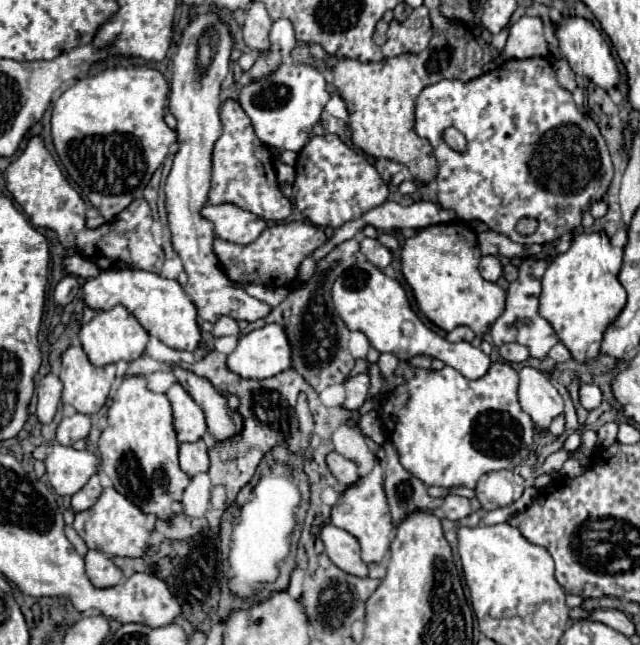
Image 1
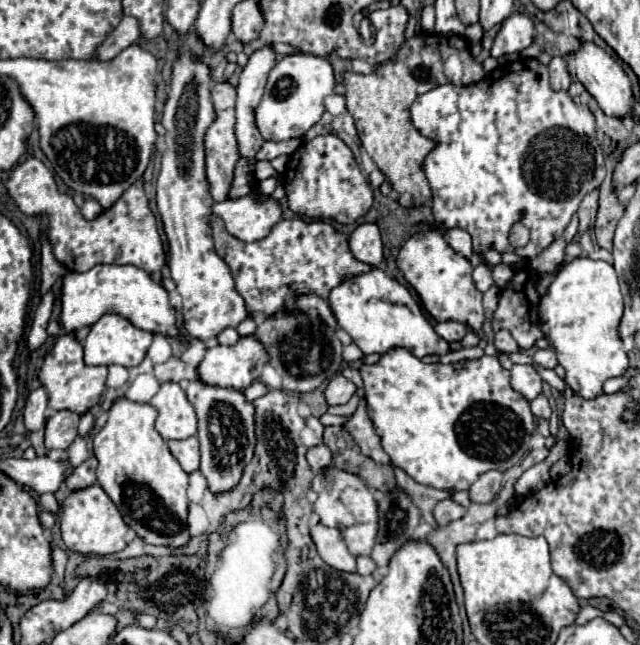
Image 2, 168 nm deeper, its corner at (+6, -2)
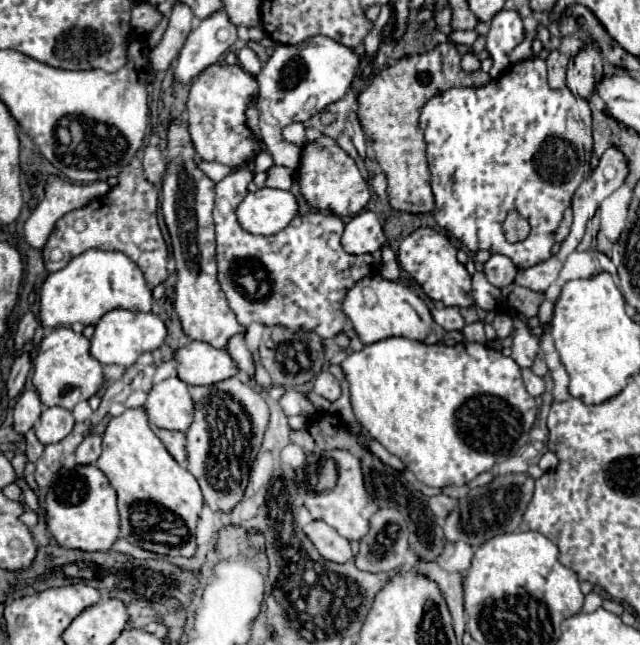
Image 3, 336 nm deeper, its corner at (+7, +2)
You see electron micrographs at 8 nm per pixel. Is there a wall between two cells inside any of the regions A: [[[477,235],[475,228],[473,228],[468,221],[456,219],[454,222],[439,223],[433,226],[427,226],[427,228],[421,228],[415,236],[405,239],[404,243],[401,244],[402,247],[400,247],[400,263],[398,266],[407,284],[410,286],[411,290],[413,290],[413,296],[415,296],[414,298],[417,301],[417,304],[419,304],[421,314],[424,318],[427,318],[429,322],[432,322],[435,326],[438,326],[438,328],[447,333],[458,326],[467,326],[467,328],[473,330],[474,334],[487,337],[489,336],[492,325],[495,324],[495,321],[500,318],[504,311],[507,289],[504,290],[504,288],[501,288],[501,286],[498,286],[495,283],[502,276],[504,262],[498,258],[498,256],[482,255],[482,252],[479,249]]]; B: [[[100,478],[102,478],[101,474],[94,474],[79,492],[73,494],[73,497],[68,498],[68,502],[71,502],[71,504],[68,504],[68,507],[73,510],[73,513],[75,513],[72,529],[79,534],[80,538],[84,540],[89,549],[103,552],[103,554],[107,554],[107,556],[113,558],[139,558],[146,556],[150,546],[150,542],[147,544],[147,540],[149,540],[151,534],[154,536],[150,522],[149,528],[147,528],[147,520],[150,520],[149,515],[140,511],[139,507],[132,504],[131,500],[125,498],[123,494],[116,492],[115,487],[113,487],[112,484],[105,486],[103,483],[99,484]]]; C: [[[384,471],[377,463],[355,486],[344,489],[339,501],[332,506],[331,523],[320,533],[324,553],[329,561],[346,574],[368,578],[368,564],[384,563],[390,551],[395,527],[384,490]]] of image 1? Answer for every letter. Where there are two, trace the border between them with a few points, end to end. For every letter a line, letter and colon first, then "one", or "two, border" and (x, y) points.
A: two, border (481, 254), (478, 270), (485, 279), (494, 283)
B: two, border (104, 486), (102, 492), (90, 507), (85, 511), (75, 513)
C: two, border (331, 523), (346, 529), (357, 540), (360, 547), (360, 557), (367, 565)

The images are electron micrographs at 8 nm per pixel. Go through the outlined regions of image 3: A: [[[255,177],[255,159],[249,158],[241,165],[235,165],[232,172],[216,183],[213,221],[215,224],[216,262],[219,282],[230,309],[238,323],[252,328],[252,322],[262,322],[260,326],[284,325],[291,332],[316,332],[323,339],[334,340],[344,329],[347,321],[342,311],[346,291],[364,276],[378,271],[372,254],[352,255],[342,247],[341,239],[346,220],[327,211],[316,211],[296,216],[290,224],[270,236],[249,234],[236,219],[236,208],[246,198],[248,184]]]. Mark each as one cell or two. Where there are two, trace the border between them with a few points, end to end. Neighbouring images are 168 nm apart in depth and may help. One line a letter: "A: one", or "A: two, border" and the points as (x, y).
A: one

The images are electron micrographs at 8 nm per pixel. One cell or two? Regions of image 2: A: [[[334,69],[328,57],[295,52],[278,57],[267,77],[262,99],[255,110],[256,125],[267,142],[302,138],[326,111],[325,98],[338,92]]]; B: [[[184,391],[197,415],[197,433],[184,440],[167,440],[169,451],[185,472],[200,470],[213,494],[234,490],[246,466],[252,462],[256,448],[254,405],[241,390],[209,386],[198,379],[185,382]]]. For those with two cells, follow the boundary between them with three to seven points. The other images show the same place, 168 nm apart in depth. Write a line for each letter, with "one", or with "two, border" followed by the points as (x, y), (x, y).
A: one
B: two, border (196, 436), (199, 444), (199, 469)

